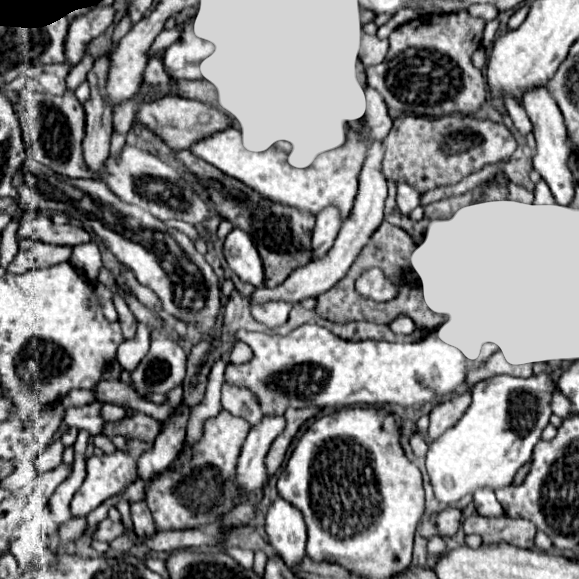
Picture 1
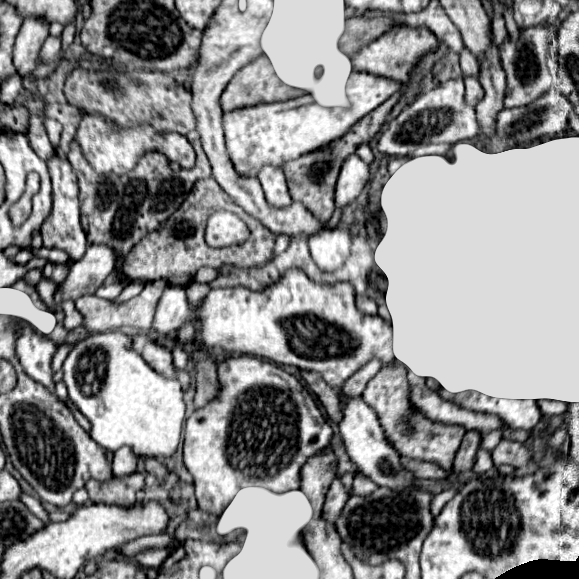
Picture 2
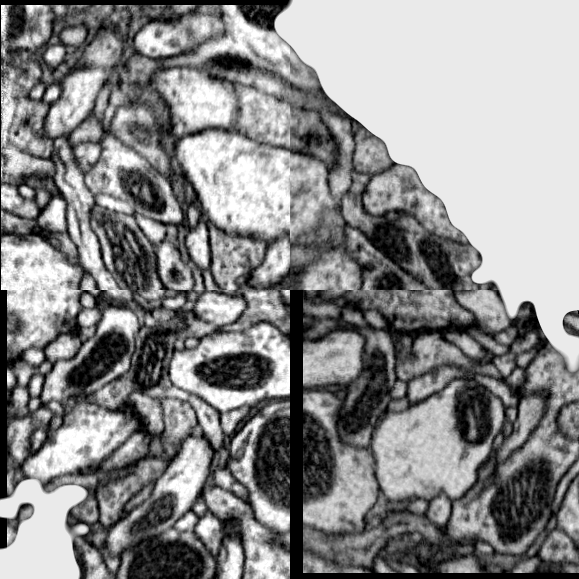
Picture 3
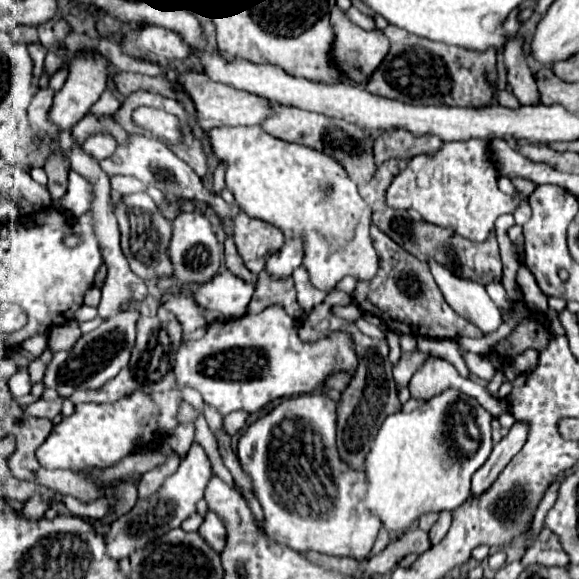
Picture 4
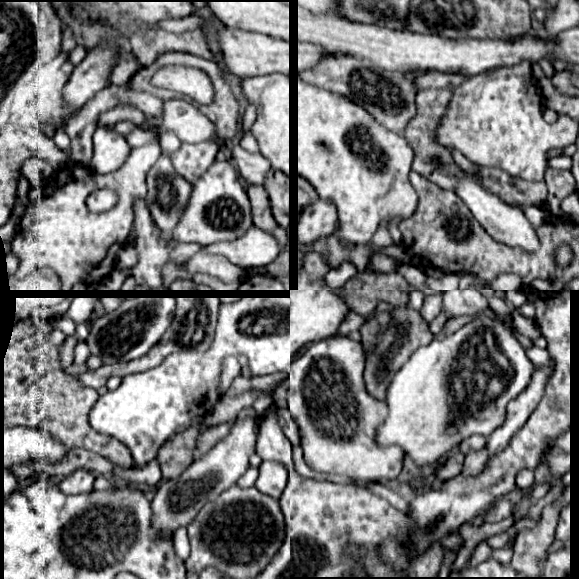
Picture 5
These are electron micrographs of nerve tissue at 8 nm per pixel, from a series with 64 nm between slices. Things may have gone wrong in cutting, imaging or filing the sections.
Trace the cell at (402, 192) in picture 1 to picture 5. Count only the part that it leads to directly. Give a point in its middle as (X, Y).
(495, 119)

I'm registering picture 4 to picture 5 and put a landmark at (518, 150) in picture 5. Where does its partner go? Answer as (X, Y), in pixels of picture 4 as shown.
(473, 216)

